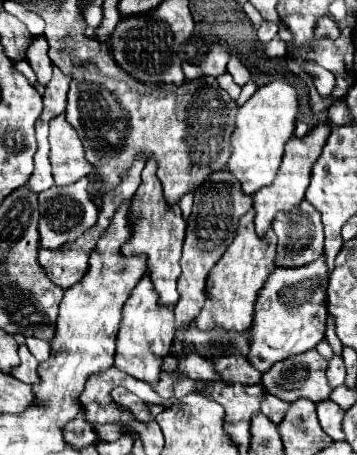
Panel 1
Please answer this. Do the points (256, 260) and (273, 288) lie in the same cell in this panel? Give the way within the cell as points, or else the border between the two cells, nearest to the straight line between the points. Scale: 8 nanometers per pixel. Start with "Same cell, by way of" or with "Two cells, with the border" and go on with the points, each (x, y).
Two cells, with the border (250, 329), (255, 315), (255, 304), (259, 290), (263, 288), (268, 275), (273, 270), (276, 270), (276, 267)

